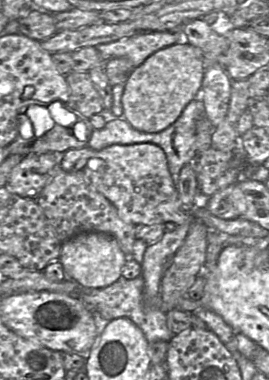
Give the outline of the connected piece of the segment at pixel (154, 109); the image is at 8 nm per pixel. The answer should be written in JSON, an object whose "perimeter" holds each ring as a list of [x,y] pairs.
{"perimeter":[[[177,43],[157,51],[134,68],[126,80],[122,95],[123,118],[141,132],[157,133],[166,129],[179,118],[192,100],[200,96],[204,72],[205,61],[202,50],[189,43]]]}

